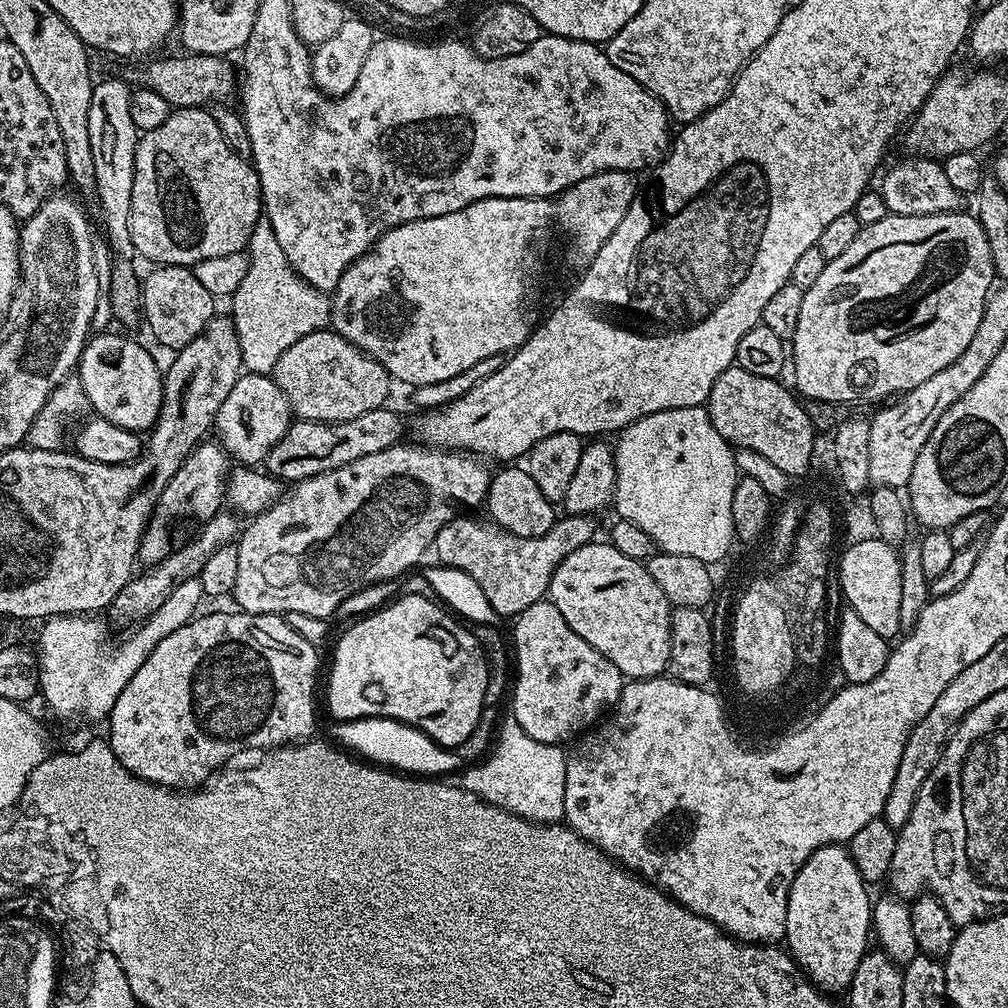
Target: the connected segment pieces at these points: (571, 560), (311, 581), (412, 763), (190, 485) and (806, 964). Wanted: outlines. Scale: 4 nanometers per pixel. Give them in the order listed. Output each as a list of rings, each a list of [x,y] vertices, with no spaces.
[[[593,542],[574,550],[554,570],[554,578],[550,578],[547,599],[558,606],[558,614],[566,618],[566,626],[578,634],[578,638],[586,638],[594,650],[598,650],[628,680],[649,680],[651,676],[659,676],[670,664],[670,618],[673,605],[669,604],[666,594],[658,590],[658,582],[650,578],[647,567],[634,558],[626,558],[626,554],[618,554],[614,546],[607,542]]]
[[[401,442],[399,444],[395,444],[392,448],[387,448],[386,450],[382,450],[381,452],[375,452],[374,454],[366,454],[366,458],[358,458],[358,462],[350,462],[346,466],[338,466],[334,470],[330,470],[329,472],[323,472],[322,474],[318,474],[317,476],[311,476],[310,478],[306,478],[305,480],[295,481],[291,485],[292,488],[287,489],[286,495],[280,499],[274,506],[270,506],[264,512],[259,512],[254,517],[251,517],[243,525],[242,531],[238,537],[238,543],[236,544],[236,549],[238,550],[238,578],[234,578],[234,590],[230,593],[231,599],[236,599],[235,607],[239,609],[241,612],[249,612],[250,614],[289,614],[288,612],[293,612],[296,616],[309,616],[312,620],[324,620],[327,616],[336,616],[340,611],[340,607],[342,606],[342,602],[347,600],[348,596],[354,592],[359,591],[362,588],[366,588],[371,586],[371,584],[377,584],[380,581],[395,581],[398,576],[402,575],[403,572],[408,572],[412,567],[415,566],[416,563],[419,562],[420,559],[424,556],[424,551],[431,549],[433,547],[434,541],[436,539],[436,535],[438,534],[438,530],[442,530],[442,526],[446,526],[451,522],[454,518],[454,514],[459,513],[461,509],[464,510],[476,510],[476,507],[483,505],[485,501],[488,499],[488,481],[490,479],[490,471],[488,472],[489,465],[485,463],[483,459],[477,458],[475,455],[461,452],[459,450],[445,450],[443,448],[430,448],[419,442],[411,442],[412,444],[407,444],[407,442]]]
[[[385,716],[333,721],[330,726],[329,737],[342,748],[369,763],[376,763],[405,775],[438,778],[447,776],[446,774],[456,769],[459,771],[466,762],[459,751],[441,747],[420,728],[402,723],[400,720],[388,719]]]
[[[201,442],[196,449],[182,462],[180,469],[166,482],[166,490],[162,490],[156,501],[154,515],[149,520],[140,536],[139,559],[145,560],[145,565],[157,564],[172,553],[172,528],[168,520],[176,520],[179,516],[193,516],[199,522],[206,522],[216,512],[221,511],[226,504],[226,481],[230,471],[230,457],[219,442]]]
[[[828,844],[826,847],[820,847],[803,863],[799,868],[798,874],[795,875],[794,882],[790,886],[790,894],[787,895],[787,910],[786,910],[786,930],[785,930],[785,943],[789,953],[794,961],[805,972],[808,979],[815,984],[815,986],[826,994],[836,994],[832,992],[845,993],[848,989],[850,982],[853,980],[854,972],[858,968],[858,964],[864,957],[868,950],[868,938],[870,942],[870,935],[872,932],[872,896],[869,896],[867,890],[867,881],[861,877],[858,868],[854,866],[852,856],[849,855],[847,849],[843,845]]]

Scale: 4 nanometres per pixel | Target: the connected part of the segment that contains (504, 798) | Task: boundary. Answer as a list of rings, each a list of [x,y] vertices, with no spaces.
[[[505,720],[504,725],[499,725],[498,735],[487,753],[488,761],[477,763],[477,768],[463,769],[462,787],[486,803],[504,808],[523,820],[532,820],[535,824],[563,821],[568,765],[565,749],[559,744],[538,742],[538,738],[530,738],[516,720]]]

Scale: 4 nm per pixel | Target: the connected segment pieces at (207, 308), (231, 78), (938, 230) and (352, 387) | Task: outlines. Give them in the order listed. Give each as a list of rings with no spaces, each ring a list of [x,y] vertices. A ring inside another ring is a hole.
[[[161,264],[151,270],[153,272],[149,276],[145,275],[142,280],[143,323],[148,323],[153,338],[162,347],[172,348],[171,350],[185,348],[187,344],[194,342],[194,338],[198,338],[198,334],[202,334],[202,330],[212,321],[212,317],[217,315],[217,297],[212,296],[210,290],[203,288],[202,282],[198,282],[198,278],[192,273],[191,267],[182,264]]]
[[[179,55],[168,56],[165,60],[152,60],[137,68],[132,65],[135,63],[125,63],[128,65],[118,72],[119,79],[129,86],[149,88],[160,94],[173,109],[213,106],[237,95],[238,72],[232,69],[231,59],[222,56]]]
[[[971,211],[943,212],[933,216],[889,214],[882,218],[882,222],[863,225],[853,244],[843,254],[838,254],[838,258],[829,260],[814,286],[804,289],[802,310],[798,314],[798,330],[794,330],[790,341],[790,372],[792,368],[792,376],[796,379],[795,391],[801,397],[825,400],[828,404],[848,404],[851,400],[880,400],[883,396],[892,398],[914,390],[914,386],[922,386],[926,378],[934,378],[938,370],[946,370],[946,366],[955,362],[967,350],[970,342],[974,342],[974,334],[978,334],[988,293],[992,291],[996,279],[994,260],[990,258],[990,242],[986,242],[986,230],[982,230],[980,220]]]
[[[331,330],[298,338],[298,342],[278,358],[270,375],[282,394],[286,394],[293,417],[327,424],[346,422],[385,407],[389,403],[388,391],[394,387],[392,377],[379,362]]]

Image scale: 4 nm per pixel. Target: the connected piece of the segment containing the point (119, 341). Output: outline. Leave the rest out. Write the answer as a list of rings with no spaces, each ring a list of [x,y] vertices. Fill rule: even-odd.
[[[97,331],[80,355],[78,377],[88,398],[89,409],[99,419],[122,426],[122,430],[147,433],[155,426],[164,401],[162,368],[138,341],[110,331]]]

